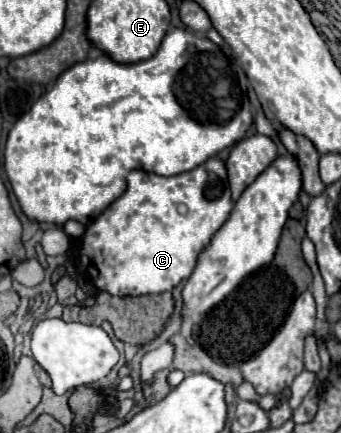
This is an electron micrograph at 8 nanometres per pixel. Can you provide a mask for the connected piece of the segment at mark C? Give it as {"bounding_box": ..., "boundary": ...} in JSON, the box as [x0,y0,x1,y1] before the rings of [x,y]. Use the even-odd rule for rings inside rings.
{"bounding_box":[82,157,232,297],"boundary":[[[216,157],[172,177],[130,171],[126,191],[82,235],[82,271],[100,291],[116,297],[170,293],[192,275],[196,257],[232,211],[224,163]]]}

